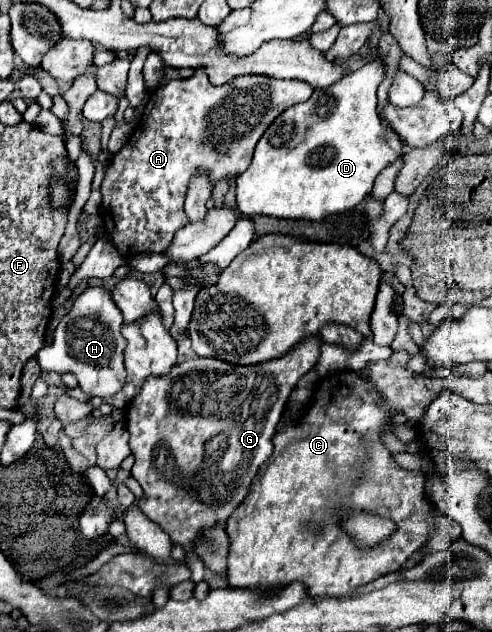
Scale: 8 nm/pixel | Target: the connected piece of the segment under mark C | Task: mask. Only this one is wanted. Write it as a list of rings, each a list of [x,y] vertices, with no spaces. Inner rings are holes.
[[[396,350],[388,360],[370,362],[364,372],[344,370],[334,378],[322,380],[310,408],[304,410],[298,422],[276,432],[272,456],[262,464],[252,480],[248,496],[226,522],[226,534],[230,538],[226,576],[230,586],[266,590],[300,580],[312,594],[348,596],[356,586],[396,572],[408,556],[422,548],[436,532],[436,520],[444,516],[444,512],[430,504],[424,492],[424,474],[398,466],[382,442],[382,434],[388,432],[390,426],[398,426],[392,422],[396,412],[406,416],[404,426],[416,428],[432,400],[448,388],[446,378],[428,378],[408,370],[410,356],[408,350]],[[354,512],[388,518],[396,524],[396,530],[376,546],[358,548],[354,538],[342,528],[342,520]],[[312,524],[318,526],[318,532],[310,528]]]

